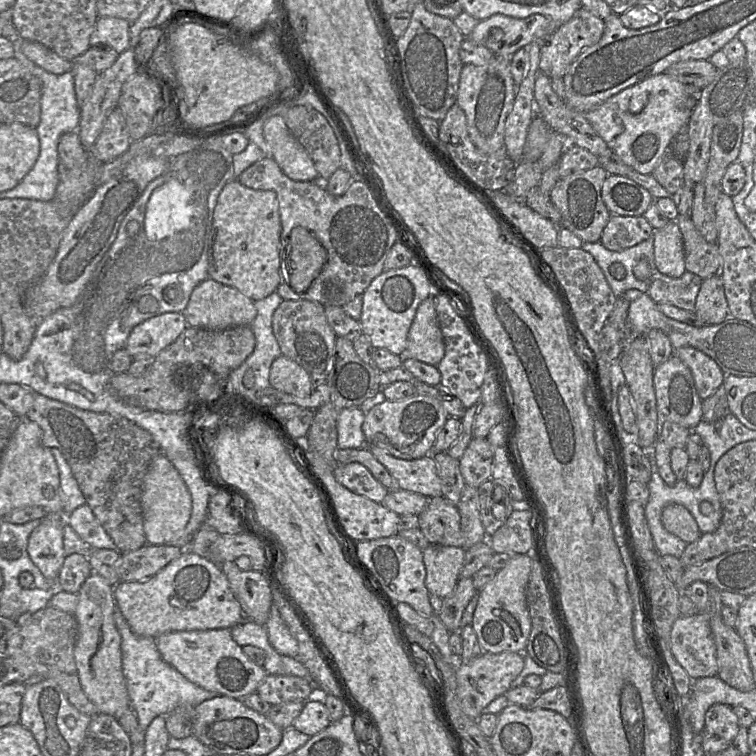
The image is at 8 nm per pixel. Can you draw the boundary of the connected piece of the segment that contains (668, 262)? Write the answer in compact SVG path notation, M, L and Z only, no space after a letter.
M676 220L653 230L654 266L669 277L678 278L685 272L683 237Z

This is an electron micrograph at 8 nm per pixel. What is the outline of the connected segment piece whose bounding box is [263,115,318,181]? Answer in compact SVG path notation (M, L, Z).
M281 115L270 117L263 127L264 138L270 148L273 159L283 173L295 181L312 181L318 177L318 172L305 148L293 136Z

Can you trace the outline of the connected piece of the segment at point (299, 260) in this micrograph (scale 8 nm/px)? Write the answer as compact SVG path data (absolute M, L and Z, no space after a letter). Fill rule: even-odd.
M297 226L290 232L290 286L297 293L306 292L327 261L327 251L306 228Z

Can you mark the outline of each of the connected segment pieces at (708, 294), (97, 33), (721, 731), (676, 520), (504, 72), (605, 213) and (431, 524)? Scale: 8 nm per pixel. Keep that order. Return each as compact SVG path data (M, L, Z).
M720 271L719 275L702 281L694 312L705 325L719 324L729 317L730 312Z
M100 16L90 36L90 46L111 48L120 54L130 46L131 22L109 16Z
M715 703L705 714L703 732L733 742L739 731L738 718L733 708L727 704Z
M680 504L666 505L661 512L661 522L669 533L688 544L696 541L702 535L695 518Z
M494 55L485 65L465 64L461 70L456 104L466 115L471 141L477 149L485 153L493 153L505 147L505 122L512 110L516 95L510 58Z
M597 165L592 169L560 178L550 192L550 200L561 215L561 227L569 229L583 242L599 242L612 215L601 197L602 184L608 175L602 166Z
M445 497L429 498L428 505L418 515L418 521L430 544L463 547L459 511Z

